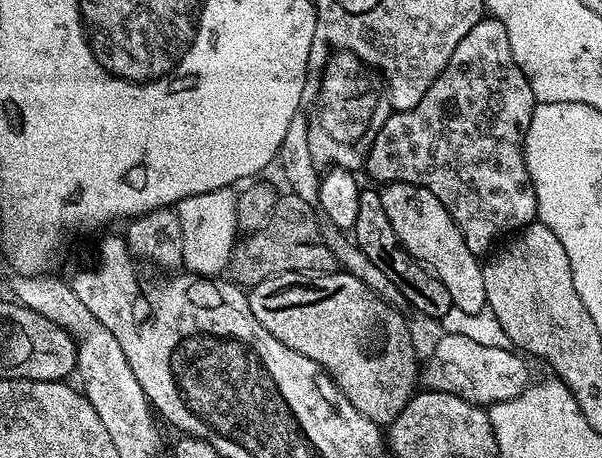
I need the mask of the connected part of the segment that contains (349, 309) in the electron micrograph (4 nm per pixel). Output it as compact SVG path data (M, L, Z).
M283 272L251 285L248 301L254 318L278 342L322 365L367 420L387 426L412 399L418 384L418 355L411 344L409 321L349 272Z

